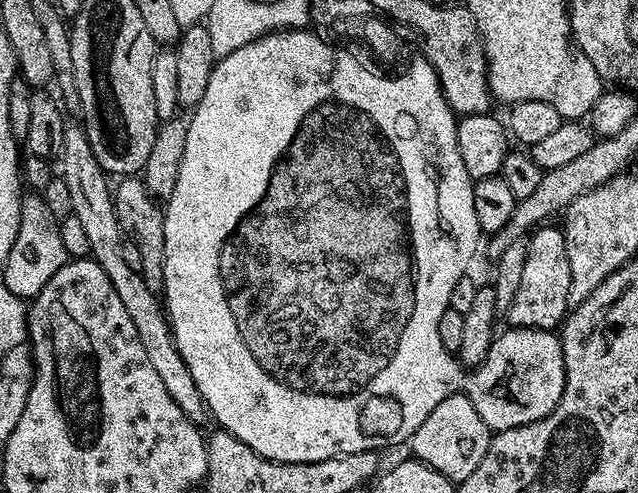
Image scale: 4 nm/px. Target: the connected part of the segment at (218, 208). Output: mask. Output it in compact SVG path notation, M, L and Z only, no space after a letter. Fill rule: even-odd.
M303 29L303 30L281 30L281 31L273 31L273 32L271 32L271 33L270 33L270 34L265 34L265 35L263 35L263 36L262 36L262 38L260 38L260 39L256 39L256 40L252 40L252 41L251 41L251 43L250 43L250 44L246 44L246 45L244 45L244 47L243 47L243 48L240 48L240 49L236 49L236 51L235 51L235 52L232 52L232 53L228 53L228 54L227 54L227 55L226 55L226 56L224 56L224 57L222 57L222 58L219 58L219 59L218 59L218 60L217 60L217 62L215 62L215 64L214 64L214 68L213 68L213 69L212 69L212 77L208 77L208 89L207 89L207 91L206 91L206 92L204 92L204 97L203 97L203 98L202 98L202 100L201 100L201 101L200 101L200 102L198 102L198 105L197 105L197 107L195 107L195 108L193 108L193 111L192 111L192 114L191 114L191 115L194 115L194 116L192 116L192 117L191 117L191 116L189 116L189 119L188 119L188 122L189 122L189 124L190 124L190 128L189 128L189 129L188 129L188 145L184 145L184 161L180 161L180 177L176 177L176 189L172 189L172 197L171 197L171 198L170 198L170 199L167 199L167 200L165 200L165 203L164 203L164 214L165 214L165 216L166 216L166 220L165 220L165 221L164 221L164 255L165 255L165 281L164 281L164 283L163 283L163 290L164 290L164 296L165 296L165 295L166 295L166 299L165 299L165 297L164 297L164 310L165 310L165 312L166 312L166 314L167 314L167 316L168 316L168 320L169 320L169 323L170 323L170 326L171 326L171 328L172 328L172 330L173 330L173 332L174 332L174 343L175 343L175 345L177 345L177 347L178 347L178 352L179 352L179 353L180 353L180 357L184 357L184 365L188 365L188 369L189 369L189 370L190 370L190 372L191 372L191 373L192 373L192 381L196 381L196 389L200 389L200 393L201 393L201 394L202 394L202 400L203 400L203 401L204 401L204 402L205 402L205 403L206 403L206 409L207 409L207 412L209 412L209 414L210 414L210 415L211 415L211 416L212 416L212 419L215 419L215 421L216 421L216 422L218 422L218 424L217 424L217 426L218 426L218 427L219 427L219 428L221 428L221 430L224 430L224 431L227 431L227 432L228 432L228 433L232 433L232 434L233 434L233 435L235 435L235 437L236 437L236 438L238 438L238 439L239 439L239 440L240 440L240 441L244 441L244 445L248 445L248 446L249 446L249 447L250 447L250 448L251 448L251 449L253 449L253 450L254 450L254 451L255 451L255 452L256 452L256 453L260 453L260 457L264 457L264 458L265 458L265 459L271 459L271 460L272 460L272 461L276 461L276 462L277 462L277 463L315 463L315 462L316 462L316 461L328 461L328 460L329 460L329 459L331 459L331 458L332 458L332 457L336 457L336 456L337 456L337 455L351 455L351 454L352 454L352 453L360 453L360 452L361 452L361 451L378 451L378 450L379 450L379 449L383 449L383 448L382 448L382 447L386 447L386 446L388 446L388 445L389 445L389 443L402 443L402 444L405 444L405 443L406 443L406 442L407 442L407 440L409 440L409 438L410 438L410 436L411 436L411 434L412 434L412 422L411 422L411 423L410 423L410 415L414 415L414 414L416 414L416 415L415 415L415 416L417 416L417 415L418 415L418 414L419 414L419 413L425 413L425 412L427 412L427 411L429 411L429 410L430 410L430 408L431 408L431 407L434 407L434 406L435 406L435 405L437 405L437 404L438 404L438 400L440 400L440 399L443 399L443 398L444 398L444 397L448 397L448 396L449 396L449 395L460 395L460 394L461 394L461 395L466 395L466 396L467 396L467 397L468 397L468 399L469 399L469 400L470 400L470 401L472 401L472 405L473 405L473 408L474 408L474 409L476 409L476 413L479 413L479 415L480 415L480 419L481 419L481 420L482 420L482 421L484 421L484 423L485 423L485 424L486 424L486 425L488 425L488 426L489 426L489 427L490 427L490 429L491 429L491 430L492 430L492 431L493 431L493 432L496 432L496 433L497 433L497 432L500 432L500 431L503 431L503 430L504 430L504 429L510 429L510 428L518 428L518 427L519 427L519 426L520 426L520 425L524 425L524 424L531 424L531 423L532 423L532 421L536 421L536 420L540 420L540 419L542 419L542 418L543 418L543 417L544 417L544 416L547 416L547 415L548 415L548 413L550 413L550 412L551 412L551 411L552 411L552 409L554 409L554 408L555 408L555 407L556 407L556 405L557 405L557 404L558 404L558 403L559 403L559 399L560 399L560 397L561 397L561 396L562 396L562 395L563 395L563 387L564 387L564 381L565 381L565 380L566 380L566 370L565 370L565 369L564 369L564 359L563 359L563 349L562 349L562 343L561 343L561 338L560 338L560 337L559 337L559 336L558 336L558 335L557 335L557 334L556 334L556 333L555 333L555 332L551 332L551 331L544 331L544 330L540 330L540 329L538 329L538 328L511 328L511 327L510 327L510 328L507 328L507 329L506 329L506 332L504 332L504 333L503 333L503 334L502 334L502 332L501 332L501 333L500 333L500 334L499 334L499 335L498 335L498 336L495 336L495 339L494 339L494 340L493 340L493 342L492 342L492 345L491 345L491 347L490 347L490 349L489 349L489 351L488 351L488 353L487 353L487 355L486 355L486 357L485 357L485 359L484 359L484 361L483 361L483 362L482 362L482 363L481 363L481 364L479 364L479 365L477 365L477 366L475 366L475 367L474 367L474 368L468 368L468 367L461 367L461 366L458 366L458 365L456 365L456 359L455 359L455 356L454 356L454 355L453 355L453 354L451 354L451 352L449 352L449 351L446 351L446 350L445 350L445 349L444 349L444 345L440 345L440 317L444 317L444 313L445 313L445 312L446 312L446 311L448 311L448 310L450 310L450 298L451 298L451 297L452 297L452 288L453 288L453 287L455 287L455 285L456 285L456 281L460 281L460 277L464 277L464 276L465 276L465 275L467 275L467 274L468 274L468 268L466 268L466 266L468 266L468 265L469 265L469 263L470 263L470 251L474 251L474 250L476 250L476 249L477 249L477 247L478 247L478 238L480 238L480 232L479 232L479 229L478 229L478 222L477 222L477 221L476 221L476 205L475 205L475 204L474 204L474 185L475 185L475 180L473 180L473 179L471 179L471 178L470 178L470 174L469 174L469 173L468 173L468 169L464 169L464 161L463 161L463 160L462 160L462 158L460 158L460 145L456 145L456 129L457 129L457 128L458 128L458 119L457 119L457 118L456 118L456 116L455 116L455 113L454 113L454 110L453 110L453 109L451 109L451 108L450 108L450 106L449 106L449 105L448 105L448 101L447 101L447 100L446 100L446 98L445 98L445 97L444 97L444 93L443 93L443 92L442 92L442 86L441 86L441 85L440 85L440 81L439 81L439 80L438 80L438 74L437 74L437 73L436 73L436 69L432 69L432 65L431 65L431 64L430 64L430 63L429 63L429 61L427 61L427 59L426 59L426 58L424 58L424 57L418 57L418 58L415 58L415 59L414 59L414 60L413 60L413 62L411 62L411 63L414 63L414 62L415 62L415 63L414 63L414 64L412 64L412 65L411 65L411 67L410 67L410 68L408 68L408 69L407 69L407 71L406 71L406 72L404 72L404 73L403 73L403 75L394 75L394 76L392 76L392 77L391 77L391 79L389 79L389 77L388 77L388 76L386 76L386 75L377 75L377 73L376 73L376 72L374 72L374 71L369 71L369 69L368 69L368 68L366 68L366 67L365 67L365 65L364 65L364 64L362 64L362 63L361 63L361 61L360 61L360 60L358 60L358 59L357 59L357 57L356 57L356 56L354 56L354 55L353 55L353 53L352 53L352 52L350 52L350 51L345 51L345 49L344 49L344 48L342 48L342 47L329 47L329 45L328 45L328 44L326 44L326 43L325 43L325 41L324 41L324 40L322 40L322 39L321 39L321 37L322 37L322 38L323 38L323 36L322 36L322 35L321 35L321 34L318 34L318 35L319 35L319 36L318 36L318 35L313 35L313 33L312 33L312 32L311 32L311 31L312 31L312 30L310 30L310 29ZM417 323L422 323L422 335L417 335L417 333L416 333L416 332L414 332L414 326L416 326L416 325L417 325Z

